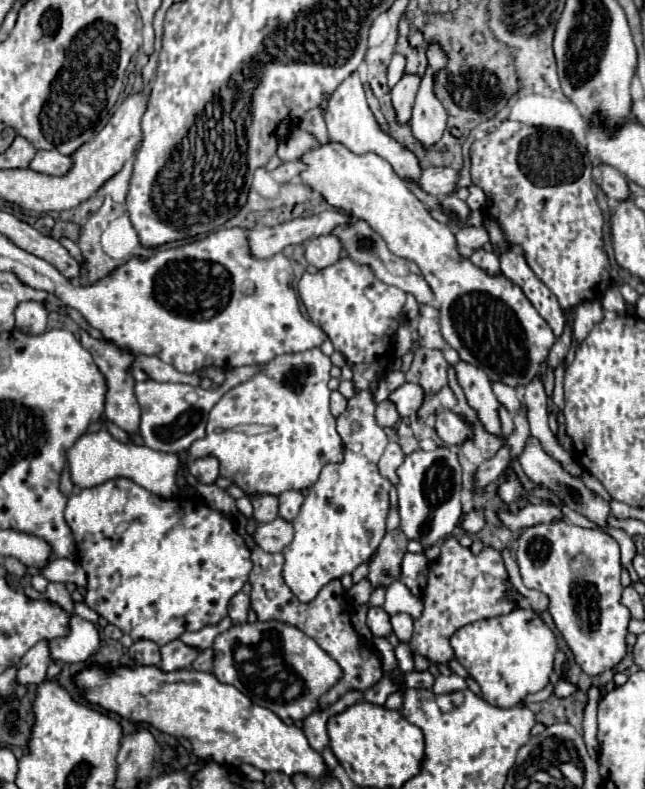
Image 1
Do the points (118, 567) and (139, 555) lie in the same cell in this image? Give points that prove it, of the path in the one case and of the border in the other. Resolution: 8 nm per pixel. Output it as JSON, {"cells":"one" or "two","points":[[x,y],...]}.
{"cells":"one","points":[[124,556]]}

